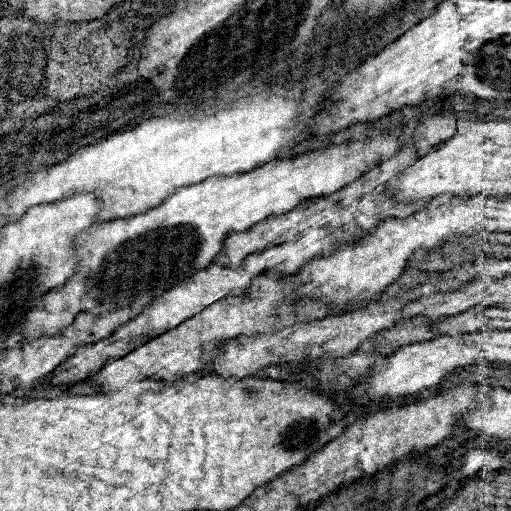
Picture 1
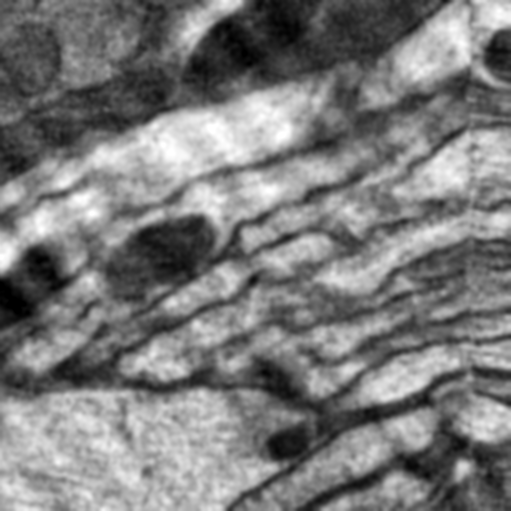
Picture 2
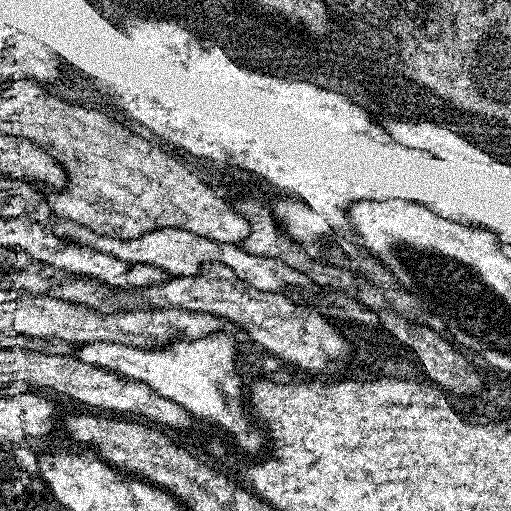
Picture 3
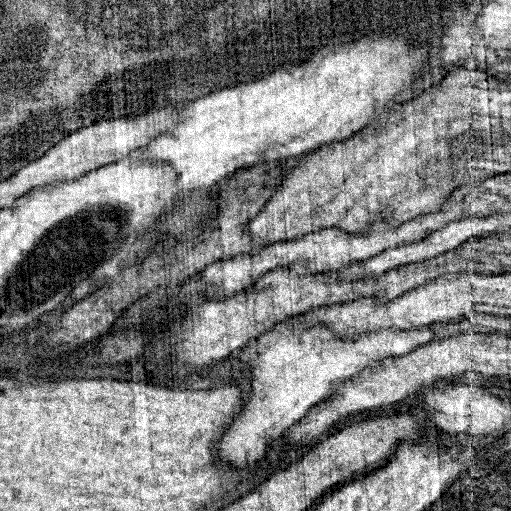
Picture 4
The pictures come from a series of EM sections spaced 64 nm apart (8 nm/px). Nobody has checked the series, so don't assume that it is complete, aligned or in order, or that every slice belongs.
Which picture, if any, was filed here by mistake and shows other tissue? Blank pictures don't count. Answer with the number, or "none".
none

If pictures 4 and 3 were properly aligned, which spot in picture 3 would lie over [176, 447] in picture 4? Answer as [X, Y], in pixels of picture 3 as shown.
[316, 447]

